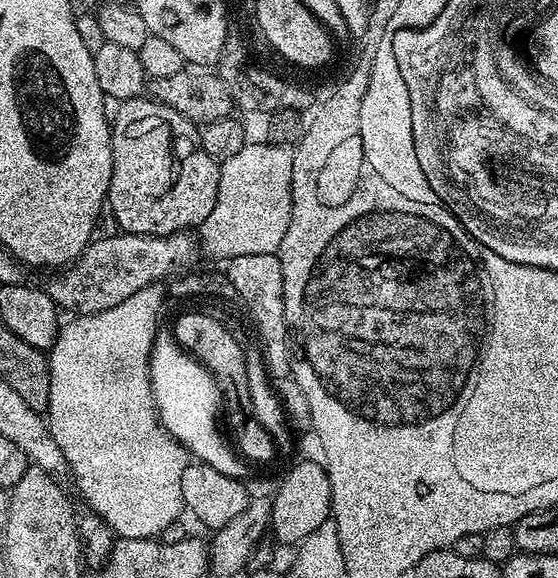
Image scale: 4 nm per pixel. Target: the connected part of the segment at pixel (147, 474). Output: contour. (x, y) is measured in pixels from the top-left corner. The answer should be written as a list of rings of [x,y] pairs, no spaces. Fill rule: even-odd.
[[[161,284],[149,285],[136,291],[136,295],[128,295],[128,299],[124,299],[124,303],[116,303],[116,307],[108,307],[108,311],[75,316],[70,319],[74,321],[68,322],[67,325],[65,322],[64,328],[59,332],[58,340],[54,343],[54,348],[48,353],[50,363],[48,424],[50,433],[56,439],[56,447],[60,447],[60,451],[64,453],[69,476],[72,475],[78,480],[78,489],[82,492],[83,499],[90,504],[89,512],[101,517],[107,527],[114,530],[115,534],[122,539],[157,538],[168,524],[179,520],[183,516],[181,513],[184,513],[180,479],[184,476],[188,464],[188,450],[163,425],[162,418],[158,415],[158,406],[154,404],[154,387],[150,384],[150,354],[154,351],[154,338],[158,336],[160,328],[158,312],[162,309],[162,288]]]

